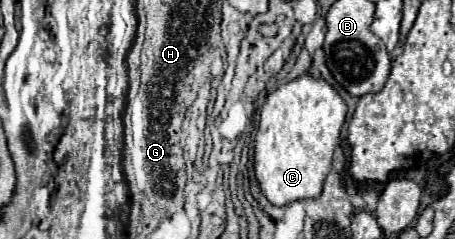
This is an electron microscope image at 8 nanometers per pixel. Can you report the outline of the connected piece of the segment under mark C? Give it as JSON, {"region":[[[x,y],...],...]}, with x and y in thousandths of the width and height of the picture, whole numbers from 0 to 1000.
{"region":[[[662,310],[587,393],[560,561],[560,736],[596,854],[622,862],[705,812],[758,485],[763,435],[741,368],[684,310]]]}

